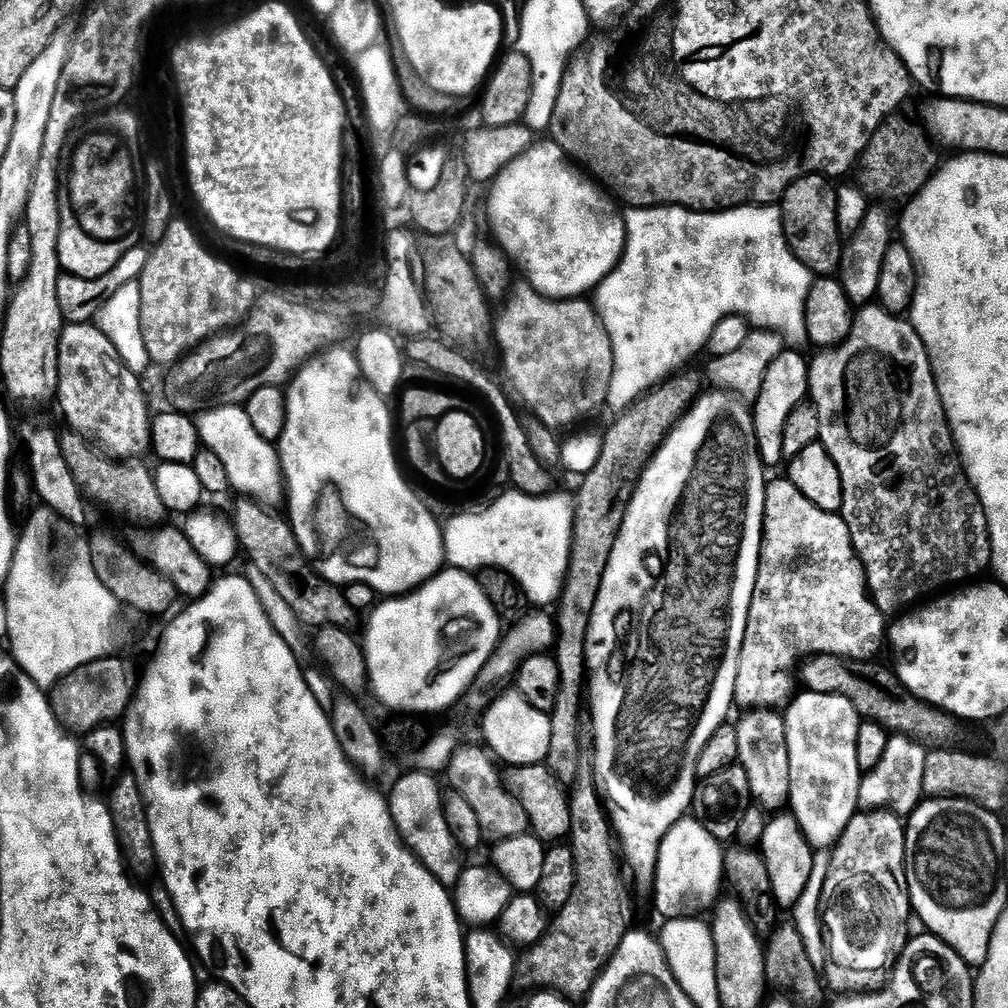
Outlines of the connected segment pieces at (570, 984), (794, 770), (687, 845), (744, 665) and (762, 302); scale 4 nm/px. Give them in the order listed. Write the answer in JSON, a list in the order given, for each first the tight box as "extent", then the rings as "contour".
[{"extent":[518,767,633,998],"contour":[[[581,767],[574,787],[576,789],[571,789],[570,792],[570,847],[576,856],[576,885],[564,908],[555,913],[556,925],[553,923],[541,940],[531,945],[524,957],[519,957],[518,968],[521,973],[528,972],[529,982],[537,984],[537,989],[567,994],[572,998],[584,998],[600,977],[608,959],[618,950],[624,935],[633,927],[632,896],[620,873],[614,825],[606,811],[597,777],[591,767]]]},{"extent":[783,690,862,850],"contour":[[[807,690],[801,693],[787,705],[788,712],[783,713],[786,746],[790,750],[790,810],[813,849],[828,850],[861,807],[858,738],[862,717],[844,696]]]},{"extent":[654,816,724,919],"contour":[[[685,816],[667,832],[657,849],[656,886],[654,904],[661,919],[685,919],[708,908],[720,898],[720,886],[724,881],[724,848],[695,817]]]},{"extent":[735,479,885,706],"contour":[[[773,479],[771,483],[769,483],[768,489],[766,490],[766,510],[764,511],[764,541],[762,542],[762,550],[760,551],[758,578],[756,579],[756,585],[754,586],[754,598],[750,602],[750,614],[748,615],[748,621],[746,622],[746,634],[744,635],[744,641],[742,642],[742,654],[740,655],[740,661],[738,662],[738,678],[736,679],[735,692],[735,703],[737,705],[748,704],[744,706],[780,706],[776,705],[780,703],[783,705],[785,701],[787,701],[789,697],[793,695],[792,680],[794,684],[794,676],[793,673],[792,676],[790,673],[788,673],[788,664],[799,654],[799,652],[804,652],[803,654],[843,656],[849,661],[857,662],[856,660],[864,660],[867,658],[867,656],[874,655],[876,652],[876,643],[878,643],[879,640],[883,641],[885,639],[885,613],[878,610],[878,606],[872,601],[872,597],[869,592],[852,592],[850,588],[848,588],[848,590],[836,590],[836,588],[834,588],[834,584],[836,584],[834,580],[826,580],[826,578],[822,578],[822,564],[824,564],[824,562],[822,562],[822,542],[830,542],[830,544],[828,544],[828,548],[830,548],[830,554],[832,554],[832,556],[840,556],[840,564],[846,568],[846,578],[844,578],[844,582],[848,584],[848,582],[852,580],[852,576],[854,576],[854,582],[858,582],[858,580],[860,580],[860,575],[862,575],[862,586],[860,586],[860,588],[868,588],[868,579],[864,573],[864,563],[860,561],[860,556],[858,553],[854,553],[854,560],[850,560],[850,550],[856,550],[856,547],[854,546],[852,535],[846,526],[844,517],[841,516],[839,512],[818,510],[818,506],[814,506],[814,502],[810,502],[810,498],[806,498],[806,494],[802,494],[802,490],[798,490],[798,486],[791,484],[788,479]]]},{"extent":[594,206,814,410],"contour":[[[657,206],[654,208],[629,207],[627,211],[623,213],[624,228],[628,232],[628,236],[624,240],[624,254],[620,257],[619,264],[612,269],[611,274],[598,285],[594,292],[594,303],[601,320],[604,321],[604,329],[608,331],[608,337],[614,350],[614,374],[610,382],[607,402],[609,409],[627,410],[631,408],[641,396],[663,384],[677,370],[683,369],[687,365],[684,363],[691,356],[696,356],[703,348],[709,347],[712,332],[723,319],[733,314],[748,317],[753,325],[759,326],[761,329],[780,331],[789,345],[800,346],[796,344],[807,345],[809,343],[804,315],[806,314],[806,298],[814,276],[810,269],[793,254],[792,247],[784,236],[784,220],[780,216],[779,207],[737,206],[719,212],[702,212],[693,211],[688,206]]]}]

